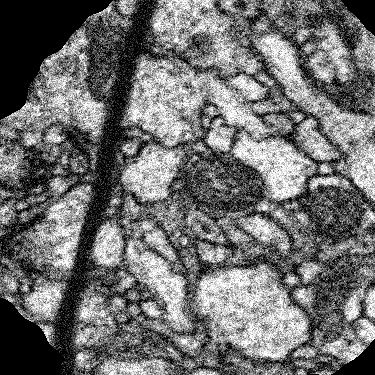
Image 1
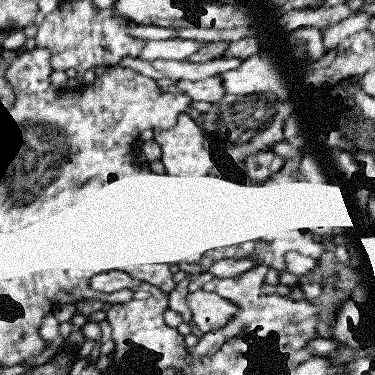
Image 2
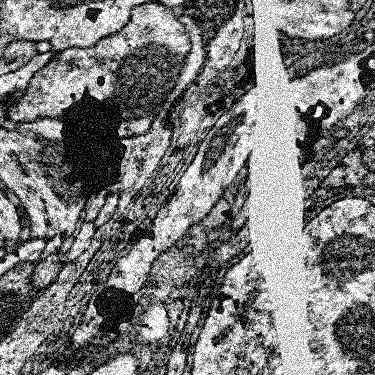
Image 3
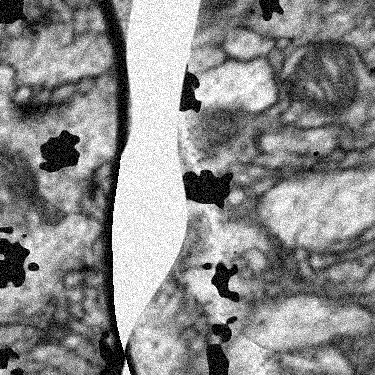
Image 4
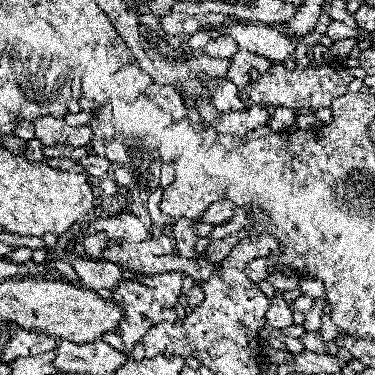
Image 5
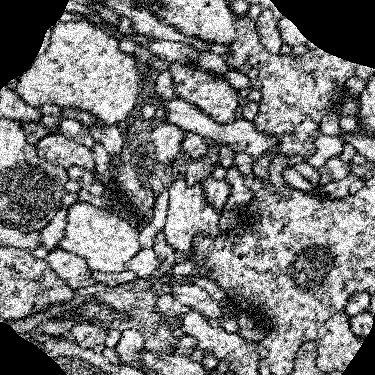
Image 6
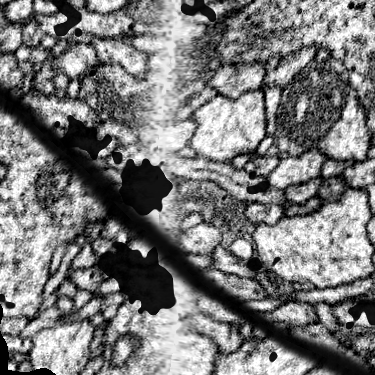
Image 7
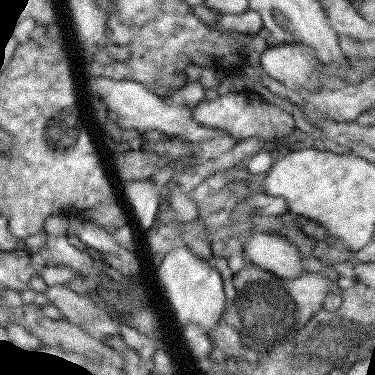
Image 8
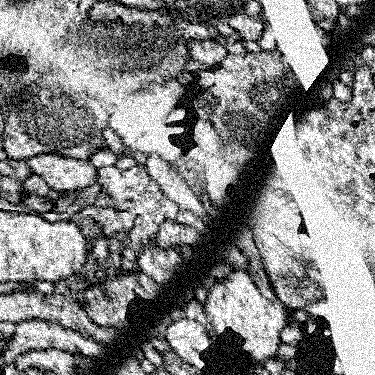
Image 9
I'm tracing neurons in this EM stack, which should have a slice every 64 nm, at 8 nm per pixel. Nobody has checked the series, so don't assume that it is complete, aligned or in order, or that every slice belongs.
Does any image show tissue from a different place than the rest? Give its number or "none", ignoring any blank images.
3

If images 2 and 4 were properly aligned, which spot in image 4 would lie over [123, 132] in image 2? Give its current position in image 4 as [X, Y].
[83, 163]

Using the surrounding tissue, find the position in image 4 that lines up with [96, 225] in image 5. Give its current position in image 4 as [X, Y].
[250, 235]

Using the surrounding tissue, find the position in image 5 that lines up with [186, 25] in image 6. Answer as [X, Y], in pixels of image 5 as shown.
[80, 295]

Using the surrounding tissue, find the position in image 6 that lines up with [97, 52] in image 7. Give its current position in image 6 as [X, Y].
[162, 370]

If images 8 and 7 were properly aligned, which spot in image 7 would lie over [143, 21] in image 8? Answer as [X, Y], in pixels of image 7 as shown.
[139, 327]

